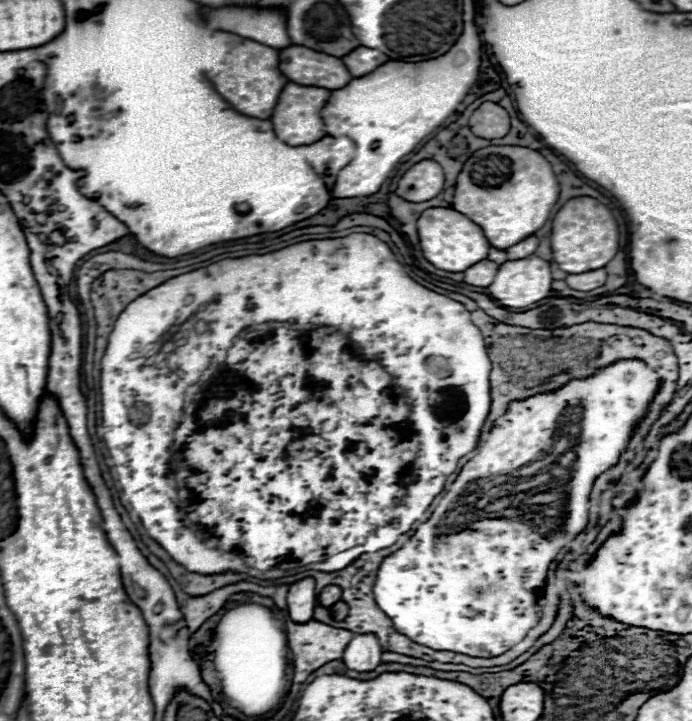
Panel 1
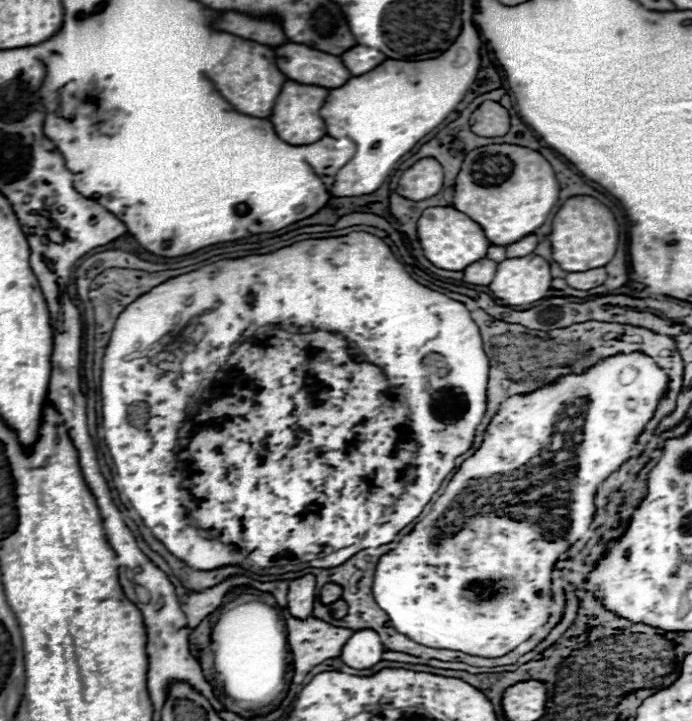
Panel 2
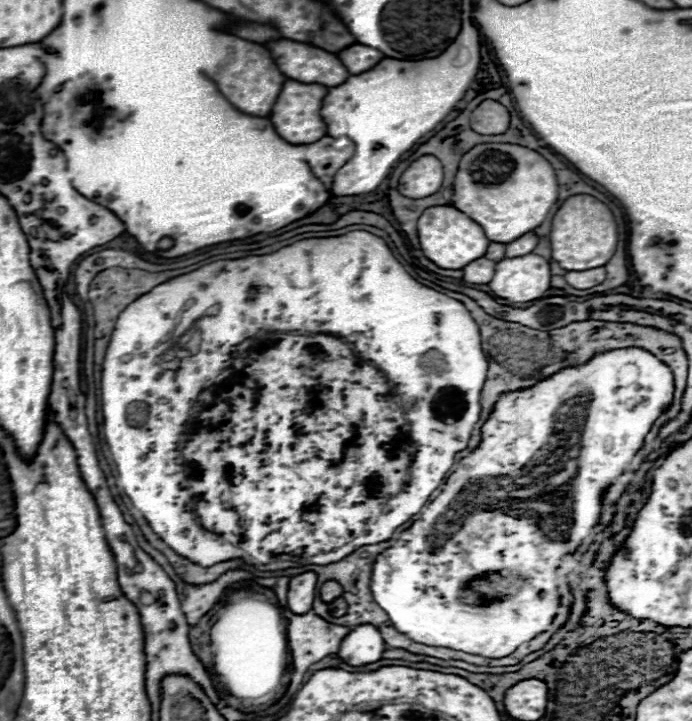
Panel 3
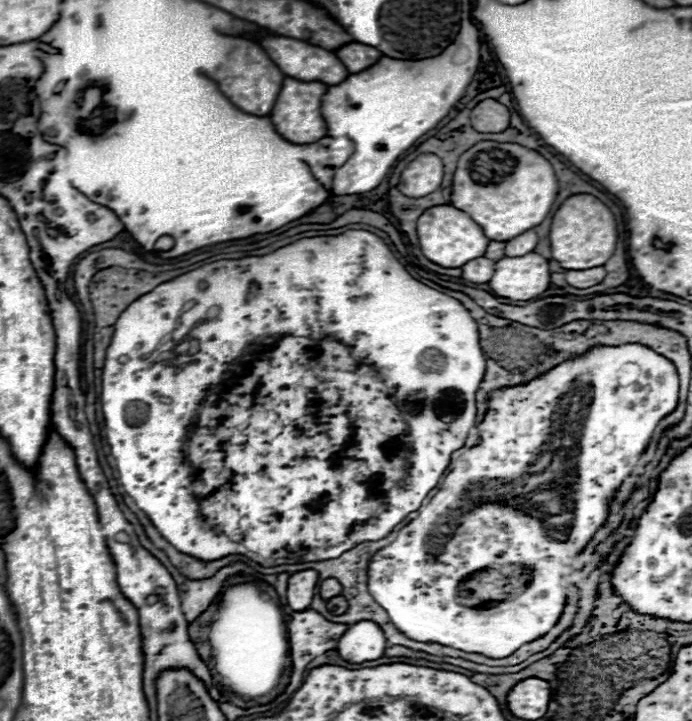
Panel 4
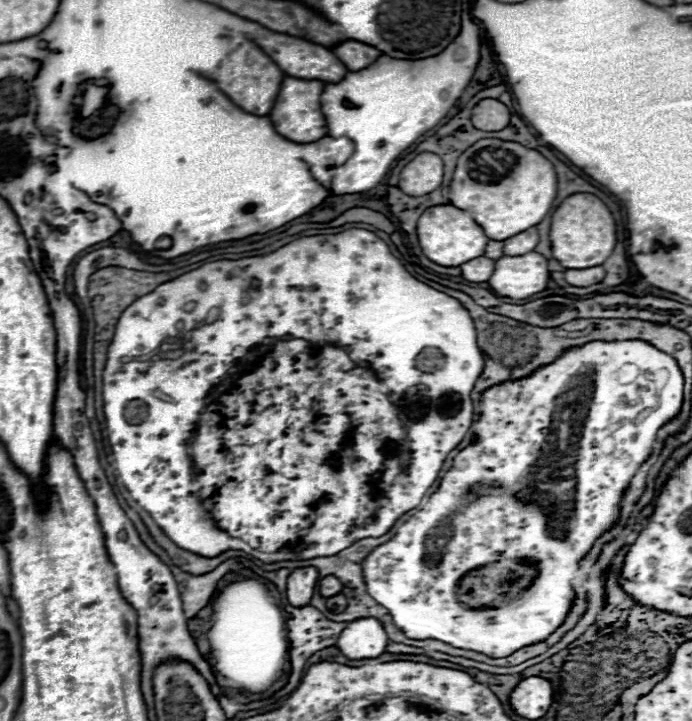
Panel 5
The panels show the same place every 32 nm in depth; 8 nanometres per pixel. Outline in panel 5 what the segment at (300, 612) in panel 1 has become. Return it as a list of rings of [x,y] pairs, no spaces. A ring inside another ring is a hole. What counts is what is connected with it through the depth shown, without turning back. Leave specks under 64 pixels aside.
[[[314,566],[296,568],[288,576],[288,602],[294,606],[304,606],[310,602],[318,582],[318,570]]]

